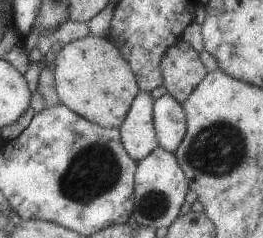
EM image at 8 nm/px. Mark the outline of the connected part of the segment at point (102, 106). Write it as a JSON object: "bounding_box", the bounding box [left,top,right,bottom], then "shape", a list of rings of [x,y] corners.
{"bounding_box":[51,33,140,129],"shape":[[[92,33],[62,47],[51,68],[60,104],[94,124],[120,129],[135,96],[140,92],[137,78],[125,56],[107,37]]]}

